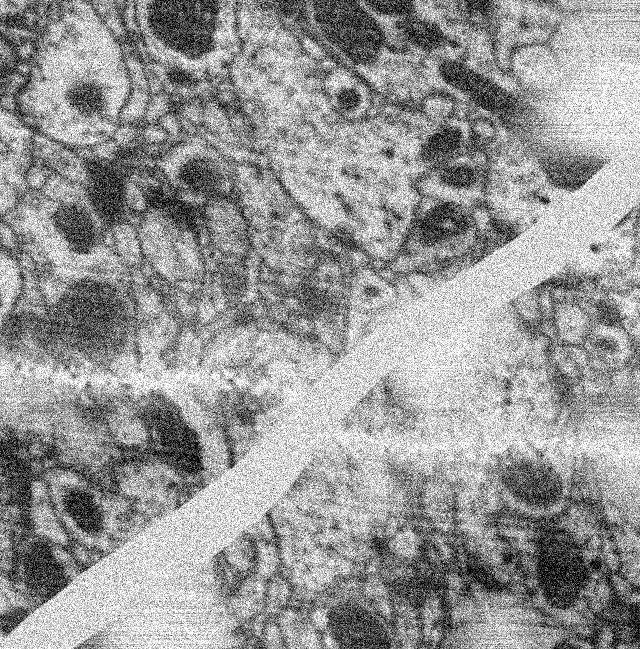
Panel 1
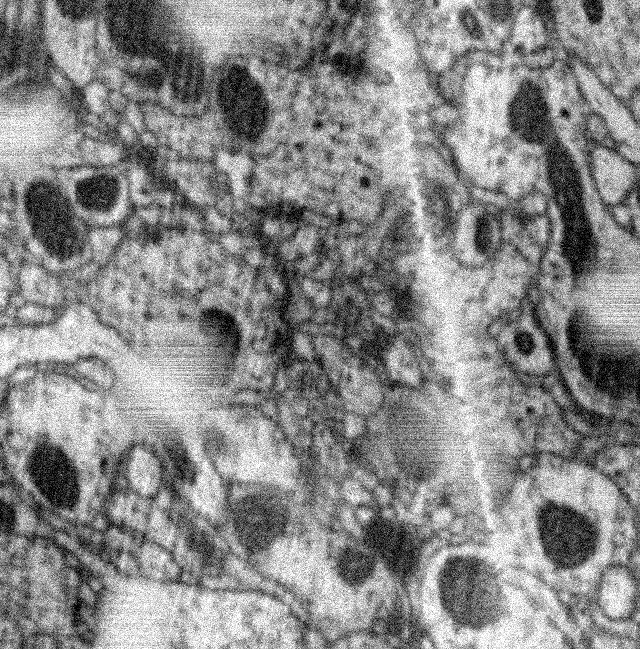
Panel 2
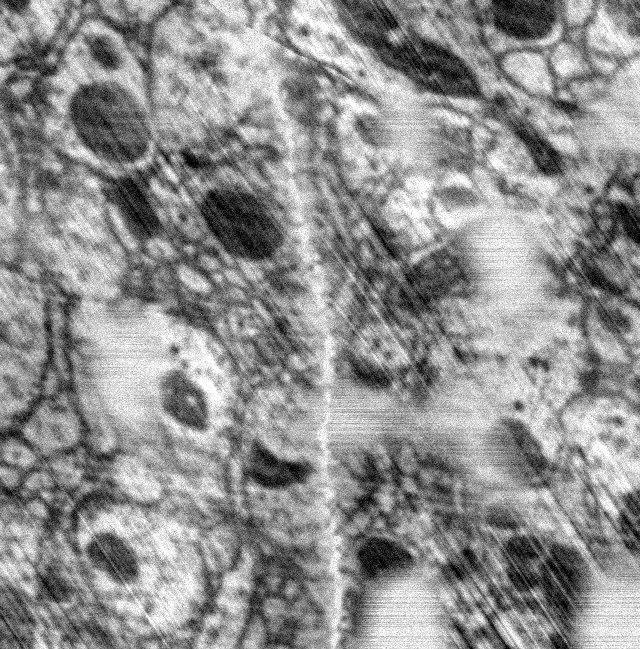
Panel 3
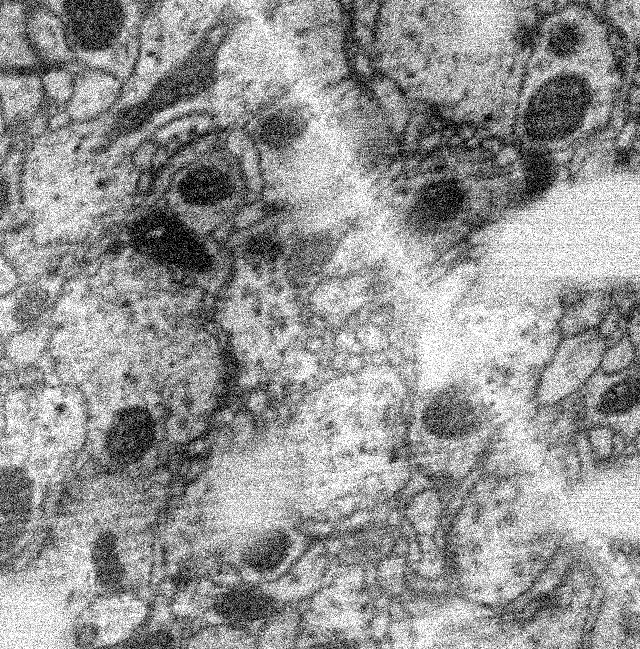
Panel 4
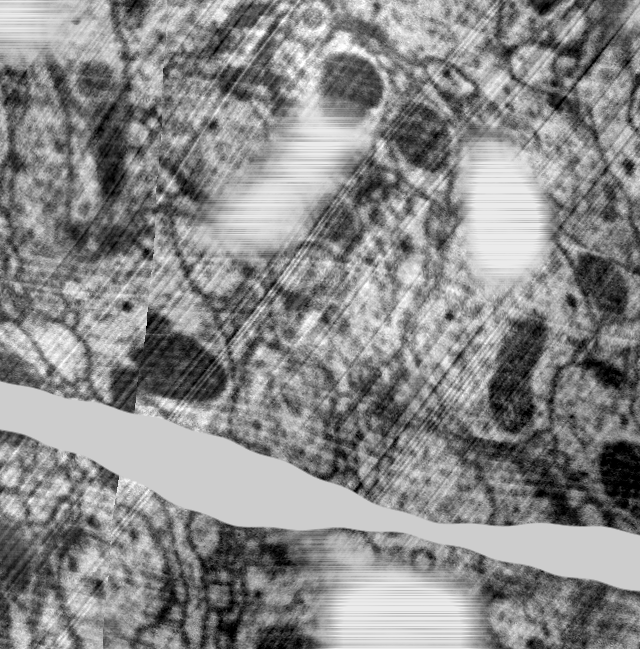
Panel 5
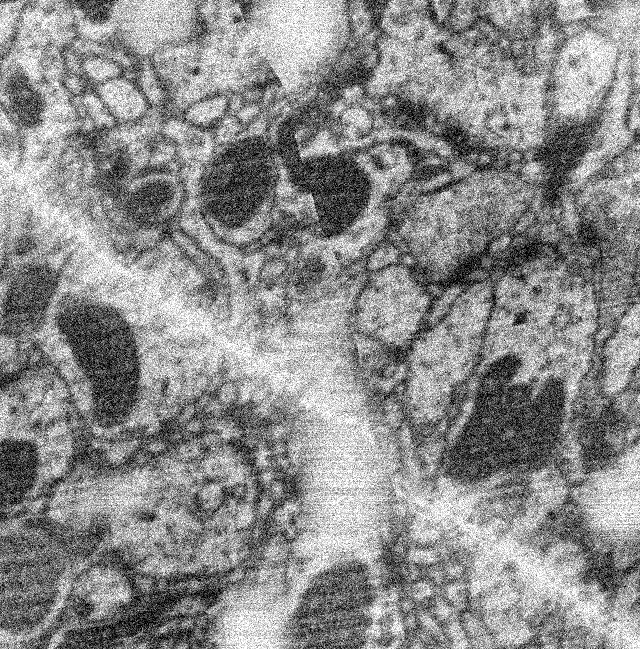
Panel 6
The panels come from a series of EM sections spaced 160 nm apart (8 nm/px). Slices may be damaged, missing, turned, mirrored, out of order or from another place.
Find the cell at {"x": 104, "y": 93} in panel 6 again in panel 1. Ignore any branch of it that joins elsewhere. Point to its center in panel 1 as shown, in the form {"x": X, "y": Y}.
{"x": 535, "y": 65}

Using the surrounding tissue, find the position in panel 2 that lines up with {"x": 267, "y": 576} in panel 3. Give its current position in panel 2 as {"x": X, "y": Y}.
{"x": 80, "y": 319}

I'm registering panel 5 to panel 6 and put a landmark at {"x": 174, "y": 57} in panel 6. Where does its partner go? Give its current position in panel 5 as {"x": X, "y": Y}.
{"x": 477, "y": 20}

